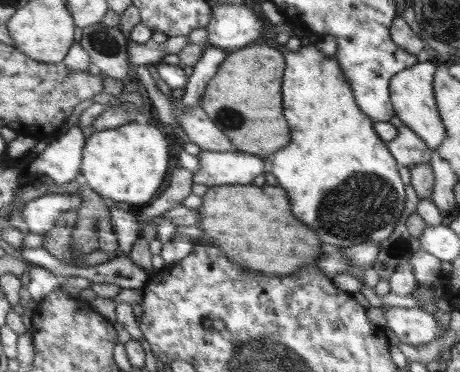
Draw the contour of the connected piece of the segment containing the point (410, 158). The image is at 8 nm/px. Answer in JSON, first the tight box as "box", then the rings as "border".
{"box":[388,124,431,169],"border":[[[406,124],[396,127],[394,139],[389,141],[388,145],[391,146],[392,157],[406,169],[431,163],[431,149],[428,144],[412,129],[406,127]]]}

